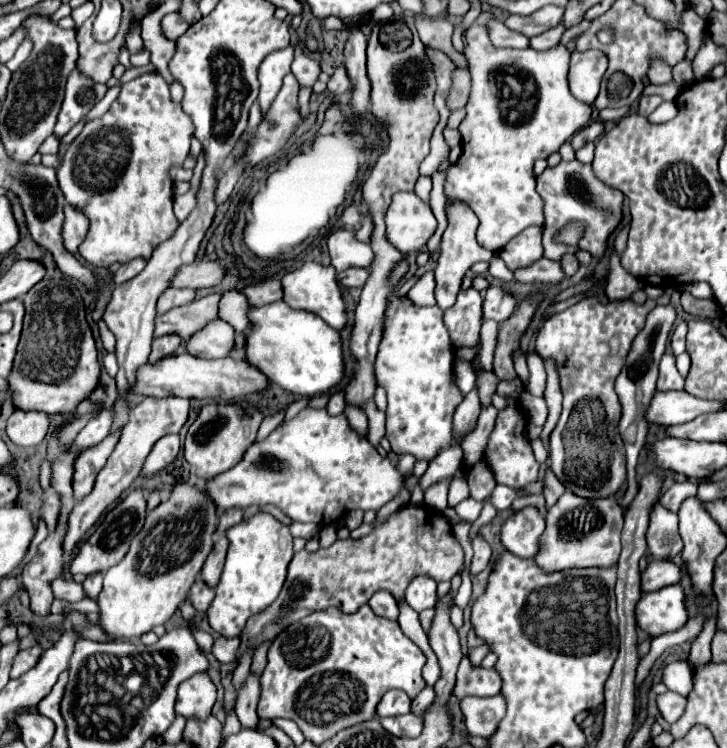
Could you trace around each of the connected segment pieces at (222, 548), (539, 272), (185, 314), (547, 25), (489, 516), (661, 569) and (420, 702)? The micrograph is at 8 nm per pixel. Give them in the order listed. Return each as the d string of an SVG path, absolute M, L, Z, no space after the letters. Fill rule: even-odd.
M222 536L222 538L214 544L214 548L212 548L212 552L210 552L210 556L208 556L208 560L206 560L204 568L202 568L202 578L204 578L204 582L206 582L208 586L212 586L212 588L214 588L214 586L218 584L218 580L220 580L222 566L224 566L224 560L226 560L226 552L228 552L228 538Z
M542 258L528 268L516 270L514 276L522 284L544 284L544 286L560 284L562 280L566 280L566 274L562 272L560 262L554 262L554 260L548 260L548 258Z
M210 294L206 298L194 300L186 306L172 308L166 314L156 318L156 336L164 334L178 334L184 340L192 338L196 332L200 332L206 324L212 320L220 320L218 316L218 304L222 294Z
M548 6L548 8L540 8L540 12L534 12L532 16L508 16L504 24L508 24L508 28L514 32L524 34L526 38L532 38L554 28L562 20L562 14L564 8Z
M490 502L484 503L483 509L480 513L480 516L471 524L469 540L472 542L477 532L480 529L480 526L488 524L497 514L496 509L490 504Z
M654 560L648 564L646 572L642 574L642 590L656 592L660 588L680 584L680 580L682 580L680 566L672 564L670 560Z
M427 686L413 700L411 705L411 712L413 712L417 716L423 717L426 709L433 702L434 698L435 698L434 688L431 686Z

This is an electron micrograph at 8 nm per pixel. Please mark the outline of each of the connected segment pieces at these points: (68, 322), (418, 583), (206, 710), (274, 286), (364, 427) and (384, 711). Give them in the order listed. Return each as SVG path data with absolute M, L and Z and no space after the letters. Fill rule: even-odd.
M50 278L40 280L24 296L24 328L18 344L18 354L10 374L10 392L16 408L20 410L40 410L46 414L72 414L80 402L88 400L90 394L100 386L100 362L94 346L92 330L86 322L84 302L78 292L78 286L70 278Z
M414 576L406 588L404 600L416 612L434 608L436 606L436 582L430 576Z
M196 674L180 684L174 710L186 720L204 722L212 714L214 702L216 702L216 686L212 684L210 676Z
M278 278L274 280L266 280L254 286L248 286L242 290L252 306L266 306L272 302L278 302L284 298L284 290L282 290L282 282Z
M347 404L344 413L350 426L360 435L366 436L368 432L368 419L363 410Z
M388 690L382 700L376 706L376 716L392 716L392 714L408 714L410 712L410 700L406 692L400 690Z

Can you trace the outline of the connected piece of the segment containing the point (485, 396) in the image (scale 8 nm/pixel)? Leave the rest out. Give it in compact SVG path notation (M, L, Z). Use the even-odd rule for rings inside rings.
M478 372L478 390L480 390L480 402L482 404L490 404L490 396L496 392L498 386L498 378L494 372Z

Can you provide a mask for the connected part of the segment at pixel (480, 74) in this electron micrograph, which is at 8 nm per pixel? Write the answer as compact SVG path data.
M482 12L472 26L466 28L466 46L464 46L464 56L468 58L468 64L470 64L470 76L472 76L472 88L470 88L470 96L468 96L468 104L466 104L466 118L462 120L460 124L460 134L462 134L462 156L450 166L448 170L448 180L446 180L446 196L450 200L454 198L460 198L460 200L466 200L470 204L470 208L476 212L478 220L480 220L480 226L478 226L478 244L482 244L486 250L498 254L514 236L518 236L524 228L528 226L542 226L544 224L544 200L540 198L538 190L536 190L536 174L532 170L534 166L534 160L538 156L550 156L552 154L552 148L560 148L564 142L568 142L572 138L574 132L578 132L588 120L590 120L590 114L592 114L592 108L580 100L576 100L570 90L568 90L568 80L566 80L566 74L568 74L568 50L566 46L554 46L550 48L548 52L538 52L534 50L532 54L506 54L498 48L492 46L490 38L488 38L488 24L494 20L494 14L492 12Z

